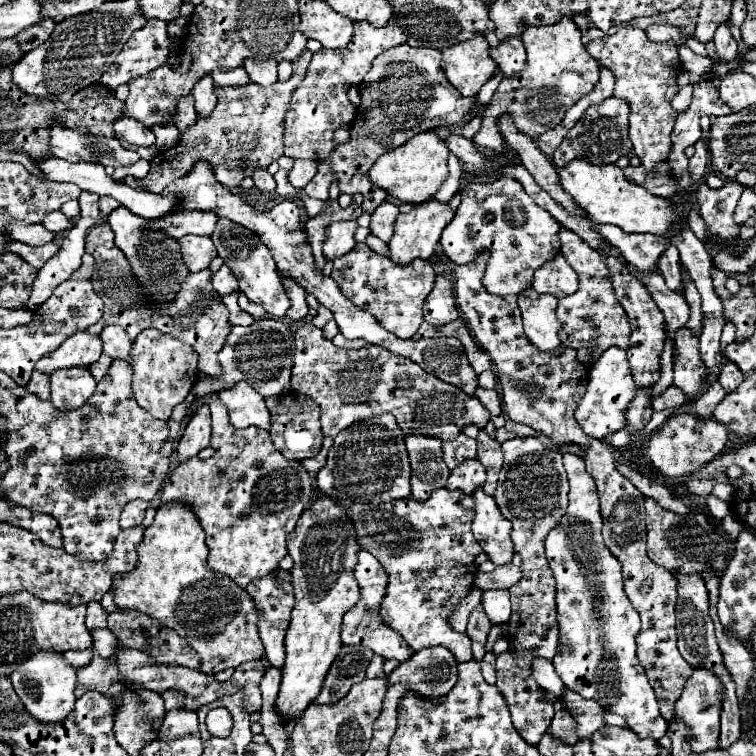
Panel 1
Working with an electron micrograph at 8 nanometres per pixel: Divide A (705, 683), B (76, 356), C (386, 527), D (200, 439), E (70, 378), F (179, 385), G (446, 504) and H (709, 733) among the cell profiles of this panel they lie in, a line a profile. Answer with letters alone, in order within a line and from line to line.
A H
B
C G
D
E
F

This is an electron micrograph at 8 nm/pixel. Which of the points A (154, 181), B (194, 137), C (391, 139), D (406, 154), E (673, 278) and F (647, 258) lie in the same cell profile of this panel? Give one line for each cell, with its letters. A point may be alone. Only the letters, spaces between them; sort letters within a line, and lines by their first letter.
A B
C
D
E
F

